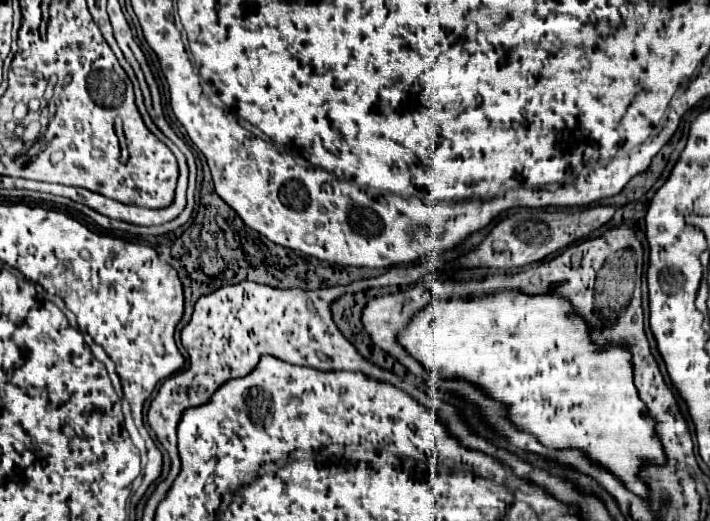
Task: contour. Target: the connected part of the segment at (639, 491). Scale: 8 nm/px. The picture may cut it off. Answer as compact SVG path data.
M500 291L480 299L438 301L410 321L400 335L400 343L414 359L424 363L432 375L462 377L482 387L500 403L506 403L512 421L520 429L534 433L544 445L584 449L592 459L622 479L630 491L642 497L648 495L648 487L636 479L636 473L646 463L664 463L664 453L652 421L646 415L646 407L638 399L632 381L630 353L624 347L608 345L600 349L592 345L586 323L572 313L566 299Z

